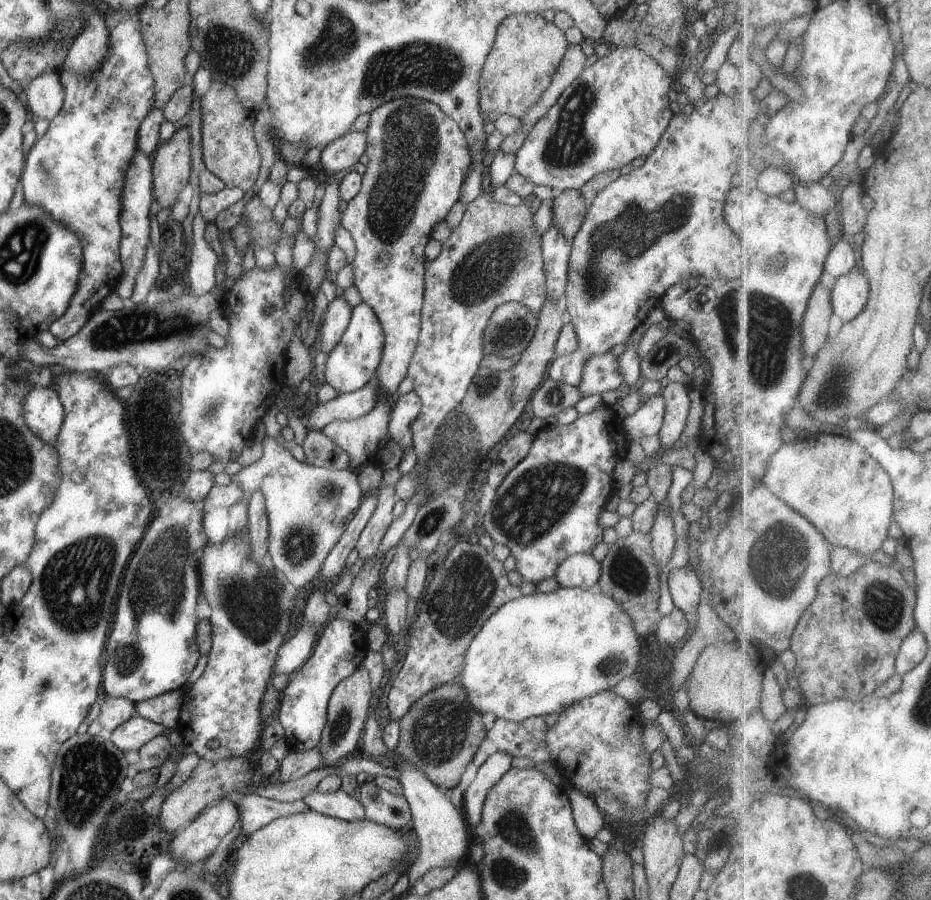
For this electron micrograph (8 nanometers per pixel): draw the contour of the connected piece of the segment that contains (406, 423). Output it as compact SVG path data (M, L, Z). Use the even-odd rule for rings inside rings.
M412 391L394 400L389 416L390 429L387 432L396 434L402 438L399 442L403 452L410 452L413 443L409 440L409 430L411 422L416 420L422 408L422 401L416 391Z

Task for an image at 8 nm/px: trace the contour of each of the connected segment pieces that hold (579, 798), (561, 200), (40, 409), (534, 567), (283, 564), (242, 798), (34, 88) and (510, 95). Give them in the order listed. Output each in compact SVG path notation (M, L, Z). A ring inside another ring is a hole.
M563 783L563 789L569 798L576 828L586 839L590 840L604 828L604 818L598 810L595 799L585 795L570 784Z
M579 189L557 192L553 199L553 223L556 223L562 232L572 239L580 230L588 207L589 202Z
M31 386L23 404L26 424L45 443L56 446L65 417L63 404L52 388Z
M602 404L598 406L592 412L587 414L581 414L571 425L554 425L548 429L540 431L536 438L533 440L533 444L526 455L524 460L521 460L510 472L506 475L506 478L502 481L502 484L496 489L496 494L489 511L484 515L480 526L485 533L488 533L492 540L498 542L498 544L504 544L510 549L511 555L514 556L516 560L516 570L524 578L524 582L532 582L537 584L545 578L555 578L556 568L560 566L561 562L564 562L566 558L578 553L590 553L591 550L602 541L602 531L603 526L598 524L598 517L600 513L605 509L609 498L616 491L614 487L614 482L612 478L612 473L616 463L625 456L627 446L629 443L628 436L624 431L624 424L621 420L618 420L613 409L607 405Z
M266 436L262 440L263 454L255 463L244 467L231 476L231 482L243 490L262 491L267 508L269 524L268 552L278 573L282 573L288 585L297 591L308 586L321 571L328 553L341 539L346 525L359 509L361 490L356 472L348 469L327 469L298 461L274 438Z
M233 794L240 822L242 822L242 835L240 839L247 839L260 827L280 817L306 812L309 808L303 800L291 803L278 802L255 794Z
M56 72L45 73L34 79L29 88L23 91L24 103L37 120L51 121L60 112L64 95L64 87Z
M536 13L511 14L500 23L479 80L479 107L486 120L494 123L504 114L523 117L539 102L568 48L564 33L559 26Z

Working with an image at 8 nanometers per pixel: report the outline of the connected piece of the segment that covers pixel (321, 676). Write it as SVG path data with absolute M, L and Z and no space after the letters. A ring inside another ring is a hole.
M333 617L325 626L320 638L318 638L310 658L305 660L305 663L291 675L288 686L281 692L280 706L276 712L276 717L279 718L280 724L284 728L288 751L304 752L318 746L323 728L327 723L329 698L332 696L336 686L362 665L362 660L368 654L369 648L365 643L365 638L366 632L358 624Z

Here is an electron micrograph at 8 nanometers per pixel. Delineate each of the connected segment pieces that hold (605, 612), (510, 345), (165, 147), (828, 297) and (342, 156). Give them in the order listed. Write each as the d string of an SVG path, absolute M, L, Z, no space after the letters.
M559 587L549 593L534 592L529 595L522 595L519 598L505 602L490 618L484 623L478 634L472 639L468 650L465 652L461 674L459 675L459 685L463 686L467 694L469 704L481 714L492 712L497 718L507 721L520 722L530 717L545 717L548 714L559 715L566 710L573 702L580 702L583 698L598 694L600 691L610 691L612 686L616 686L620 680L626 676L632 676L634 672L640 670L640 658L642 658L643 638L636 632L635 624L631 616L624 610L624 607L612 598L612 595L602 593L597 589L584 590L578 587Z
M507 302L494 310L483 332L484 352L508 358L520 354L532 340L537 316L519 302Z
M187 127L178 129L168 143L160 144L154 152L151 172L154 189L153 200L156 200L162 208L172 206L178 200L180 191L190 183L190 175L194 173L190 165L191 138Z
M820 283L811 298L803 324L803 335L806 336L803 348L806 348L806 358L816 358L831 342L831 322L835 315L832 297L833 290Z
M355 128L331 142L320 154L324 172L340 176L354 167L367 147L366 133Z

